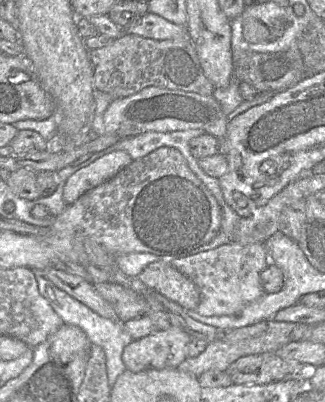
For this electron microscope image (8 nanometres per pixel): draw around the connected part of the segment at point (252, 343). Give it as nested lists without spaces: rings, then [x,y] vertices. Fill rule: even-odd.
[[[265,320],[253,325],[231,330],[227,332],[223,338],[211,342],[197,357],[187,357],[178,368],[196,377],[199,377],[201,374],[209,370],[225,371],[233,362],[241,357],[267,352],[275,353],[278,349],[288,343],[301,342],[291,340],[291,332],[296,328],[296,326],[297,323],[293,322]]]

